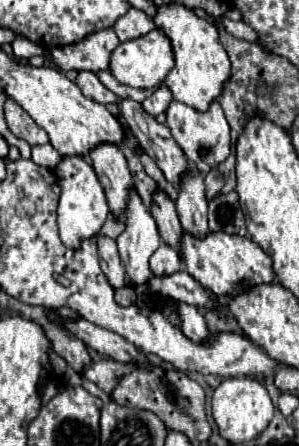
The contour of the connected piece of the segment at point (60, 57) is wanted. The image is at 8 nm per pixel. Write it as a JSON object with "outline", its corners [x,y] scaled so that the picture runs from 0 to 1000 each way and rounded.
{"outline":[[[375,63],[314,72],[281,90],[227,103],[167,108],[167,135],[201,157],[361,157],[368,121],[401,99],[388,72]]]}

